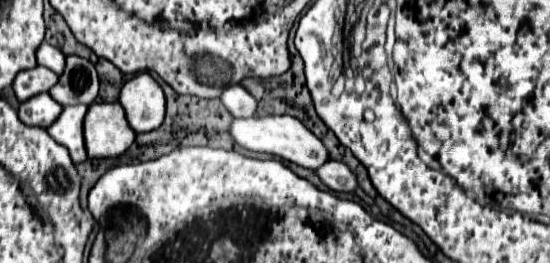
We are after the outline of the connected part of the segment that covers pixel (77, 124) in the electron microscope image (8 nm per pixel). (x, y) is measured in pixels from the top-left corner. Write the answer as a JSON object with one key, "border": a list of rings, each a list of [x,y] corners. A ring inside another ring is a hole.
{"border":[[[67,106],[63,108],[61,116],[47,128],[49,136],[65,146],[71,154],[71,160],[75,164],[87,160],[85,144],[83,144],[83,118],[85,118],[87,106]]]}

